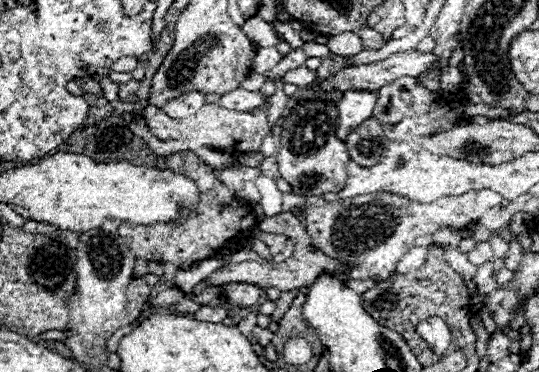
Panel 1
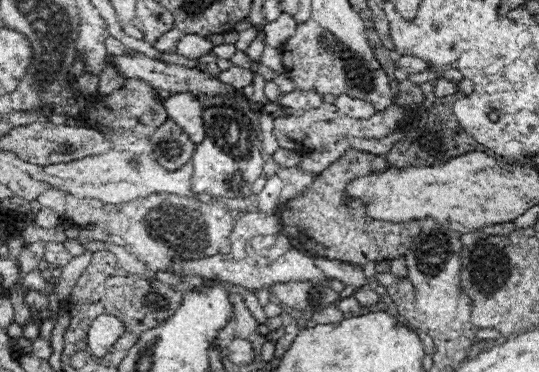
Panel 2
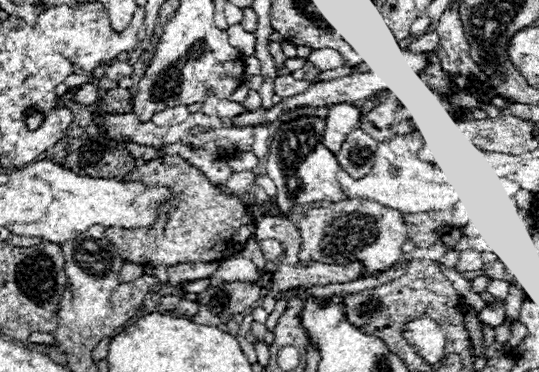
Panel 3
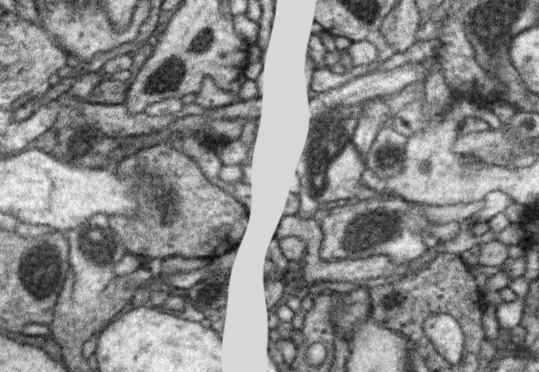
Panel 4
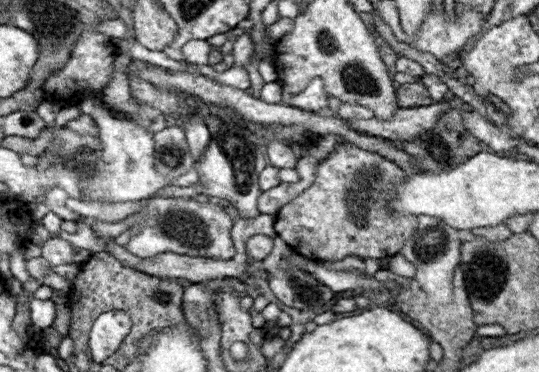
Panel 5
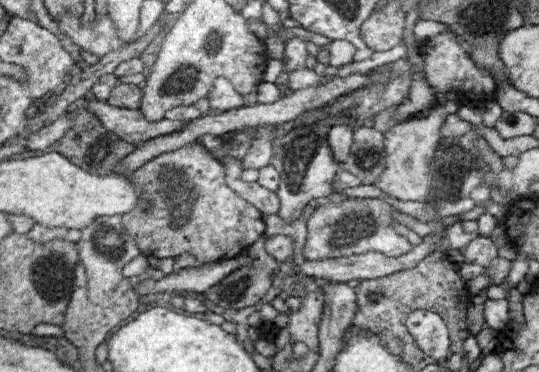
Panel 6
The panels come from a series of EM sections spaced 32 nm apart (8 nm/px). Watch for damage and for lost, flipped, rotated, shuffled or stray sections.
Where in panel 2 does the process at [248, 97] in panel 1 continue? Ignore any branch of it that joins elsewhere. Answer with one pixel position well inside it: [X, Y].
[304, 100]

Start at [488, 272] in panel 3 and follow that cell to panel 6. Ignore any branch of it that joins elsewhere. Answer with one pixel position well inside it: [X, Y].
[498, 269]

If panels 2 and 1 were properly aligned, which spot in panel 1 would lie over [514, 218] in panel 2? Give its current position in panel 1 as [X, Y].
[24, 218]

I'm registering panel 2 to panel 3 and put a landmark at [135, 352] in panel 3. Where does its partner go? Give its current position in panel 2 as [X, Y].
[399, 349]

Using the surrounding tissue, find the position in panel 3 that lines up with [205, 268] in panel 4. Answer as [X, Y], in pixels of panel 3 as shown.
[214, 273]

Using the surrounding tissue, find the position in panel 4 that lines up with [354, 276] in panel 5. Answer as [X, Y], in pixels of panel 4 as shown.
[170, 274]

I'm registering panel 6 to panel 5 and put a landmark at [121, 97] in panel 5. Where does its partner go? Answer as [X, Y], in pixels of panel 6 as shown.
[417, 97]

